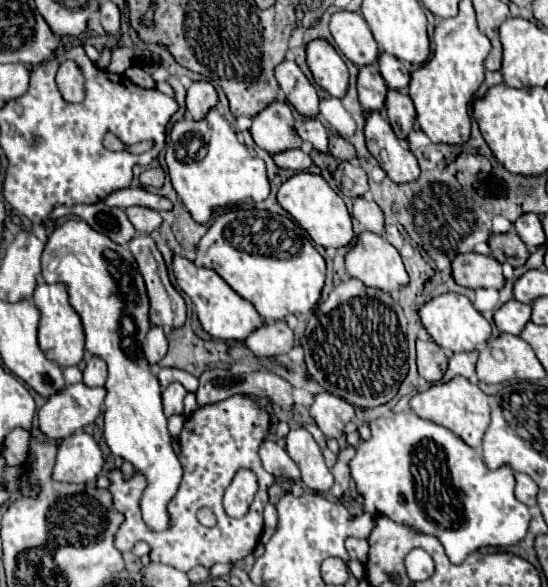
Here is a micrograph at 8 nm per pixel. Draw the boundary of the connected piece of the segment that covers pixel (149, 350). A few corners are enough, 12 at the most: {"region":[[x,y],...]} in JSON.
{"region":[[152,325],[142,347],[150,365],[168,351],[162,327]]}

